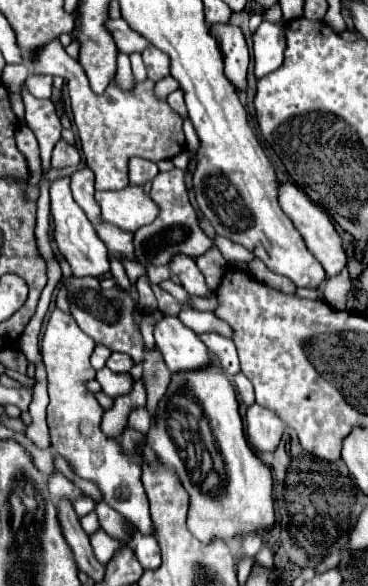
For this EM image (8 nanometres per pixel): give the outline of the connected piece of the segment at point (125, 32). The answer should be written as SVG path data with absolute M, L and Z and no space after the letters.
M119 18L119 20L107 20L107 22L105 22L105 28L107 28L109 34L113 36L117 48L119 48L121 52L125 52L125 54L143 52L143 50L149 46L149 42L147 42L141 34L135 34L135 32L127 26L127 22L125 22L123 18Z

